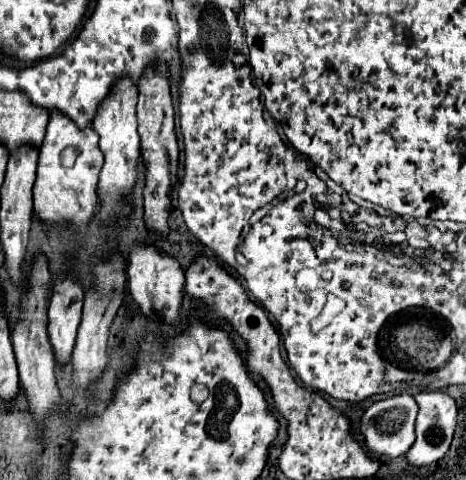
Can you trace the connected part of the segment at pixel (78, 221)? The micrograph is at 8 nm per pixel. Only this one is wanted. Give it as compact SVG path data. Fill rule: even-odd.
M64 113L50 115L44 145L40 147L38 177L34 183L34 213L40 219L48 223L60 223L60 219L68 221L74 225L78 235L84 235L86 223L96 211L96 185L98 185L98 173L104 163L104 155L100 153L98 139L100 137L96 137L92 125L88 125L88 129L76 129L76 123L68 121ZM68 145L78 145L82 151L74 167L70 169L62 167L60 163L60 155Z

